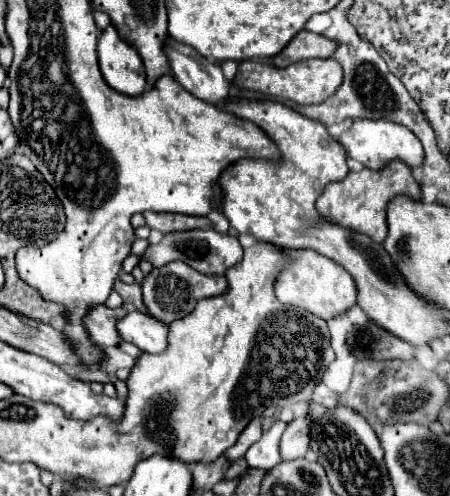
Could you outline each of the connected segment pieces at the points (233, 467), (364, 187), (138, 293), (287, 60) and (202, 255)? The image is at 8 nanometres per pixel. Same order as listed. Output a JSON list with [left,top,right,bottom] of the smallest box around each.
[[224,458,248,480],[316,160,420,242],[114,280,148,314],[272,30,332,68],[124,228,242,276]]

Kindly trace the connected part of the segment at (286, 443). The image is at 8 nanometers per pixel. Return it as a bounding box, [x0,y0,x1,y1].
[280,416,308,460]

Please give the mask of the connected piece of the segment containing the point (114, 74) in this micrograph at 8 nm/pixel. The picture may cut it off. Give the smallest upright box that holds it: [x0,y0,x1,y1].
[98,24,146,96]

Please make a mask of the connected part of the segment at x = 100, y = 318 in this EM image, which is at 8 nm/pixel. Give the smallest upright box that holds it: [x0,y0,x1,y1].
[84,304,124,348]

